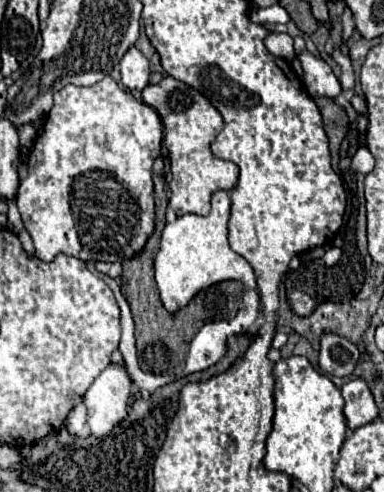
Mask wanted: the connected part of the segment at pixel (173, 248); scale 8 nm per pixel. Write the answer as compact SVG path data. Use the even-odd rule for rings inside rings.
M219 190L213 194L213 206L211 212L207 216L179 216L173 224L165 224L163 228L163 236L161 236L161 248L155 256L155 282L159 288L159 298L165 306L165 310L169 312L177 312L183 306L187 306L187 302L203 288L209 288L217 282L223 280L241 280L245 288L256 289L257 278L255 272L251 268L251 264L237 252L231 250L229 242L227 242L227 220L229 220L229 210L231 210L231 198L229 192Z

